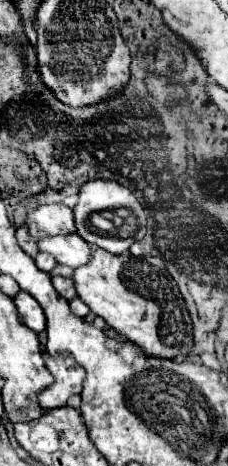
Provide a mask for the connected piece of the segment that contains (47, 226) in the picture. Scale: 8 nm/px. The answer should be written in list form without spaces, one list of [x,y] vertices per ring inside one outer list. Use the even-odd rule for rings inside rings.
[[[46,204],[28,212],[26,226],[32,238],[46,234],[72,234],[76,232],[72,210],[64,204]]]

